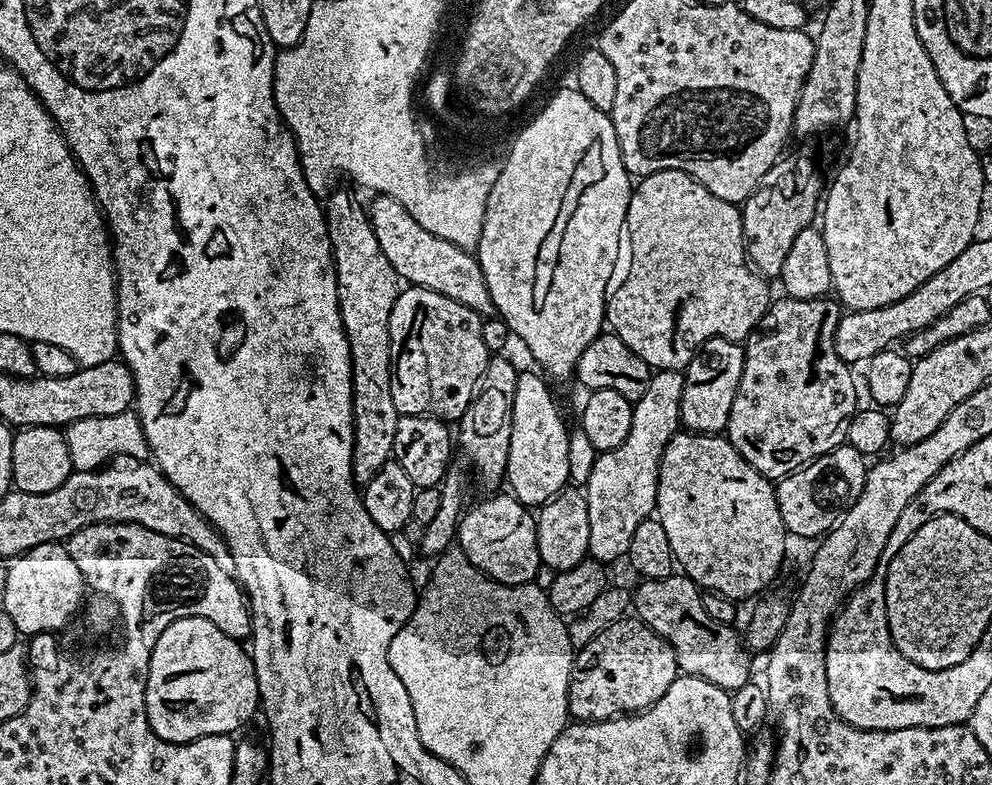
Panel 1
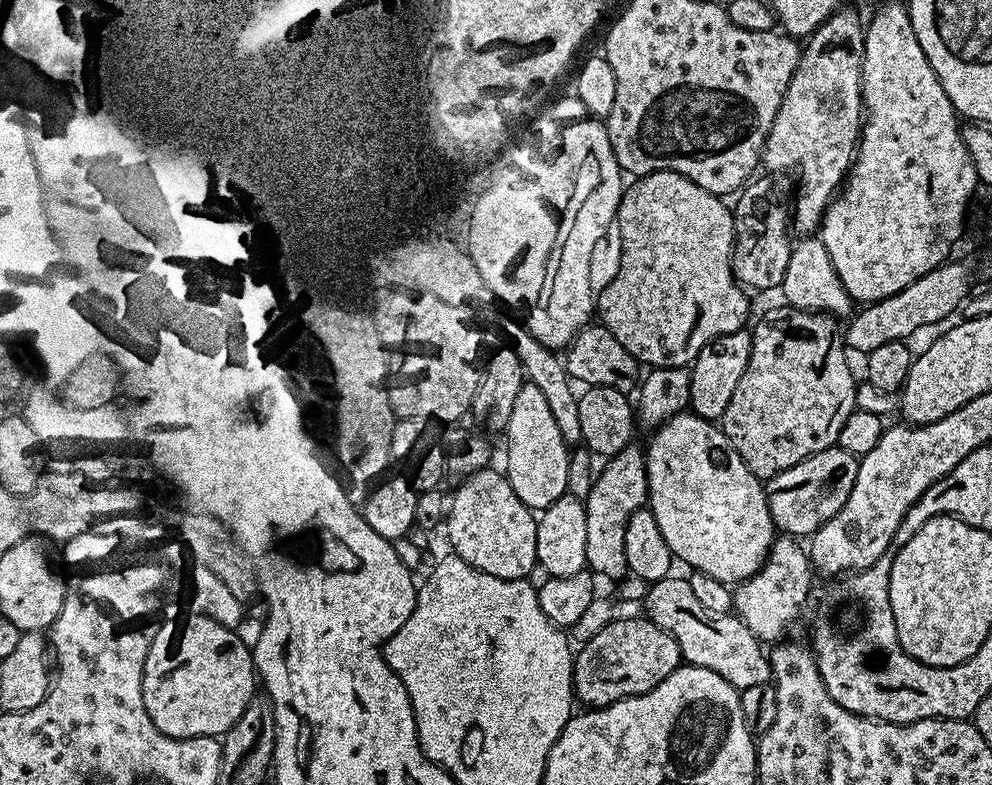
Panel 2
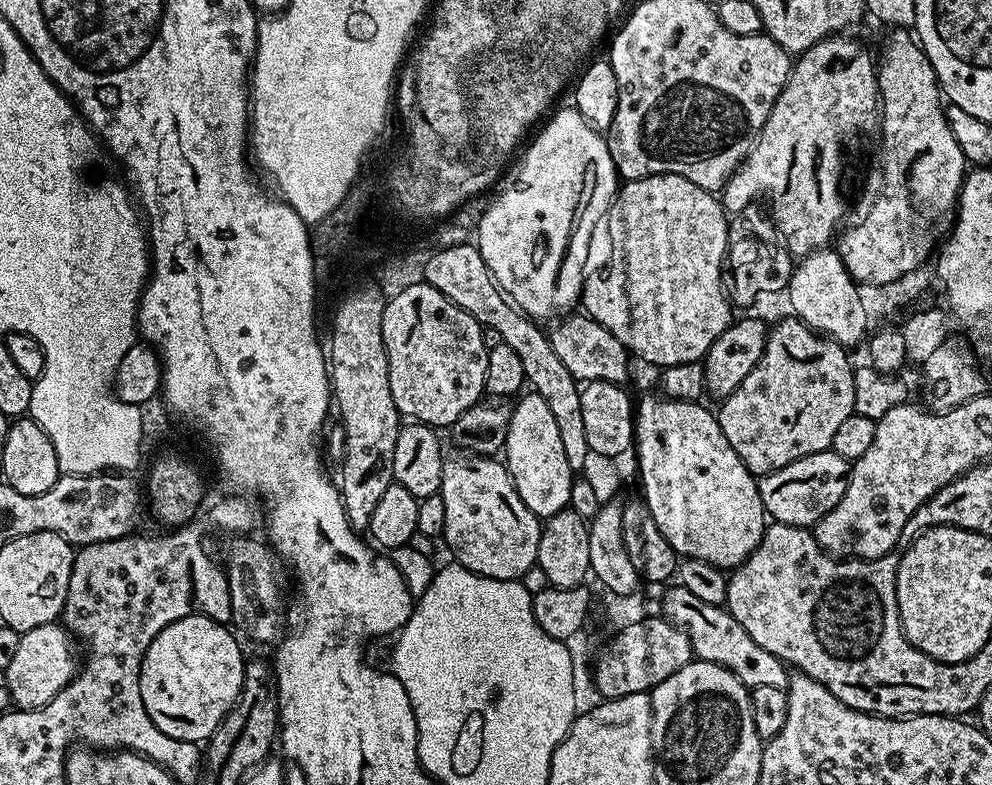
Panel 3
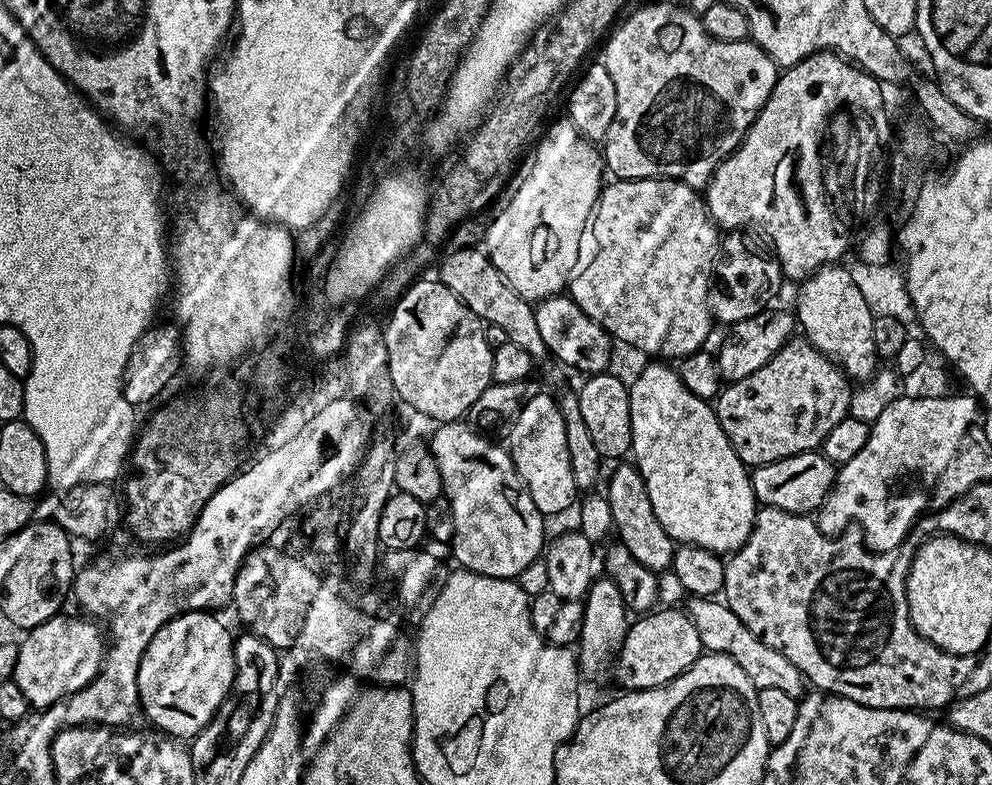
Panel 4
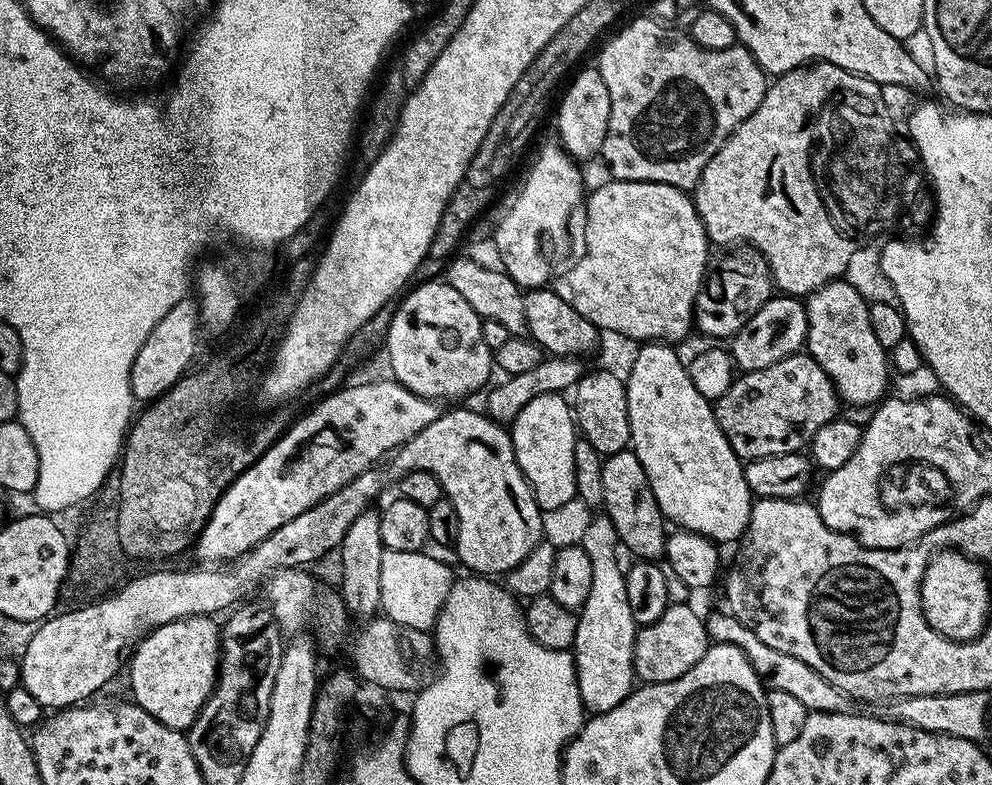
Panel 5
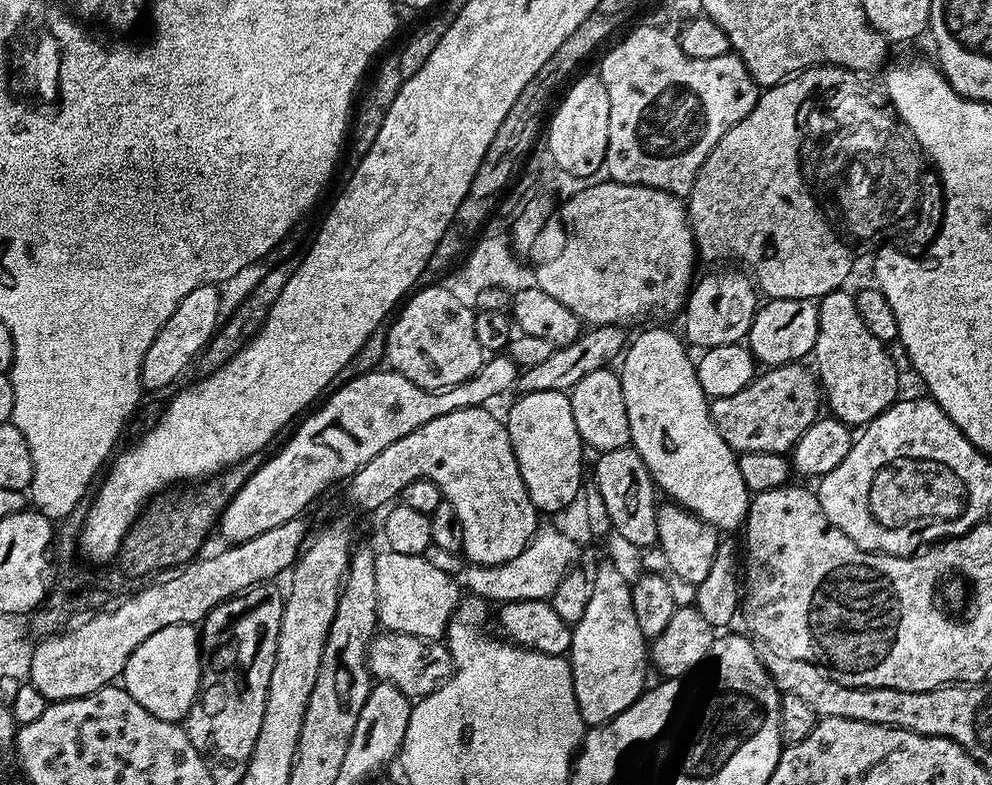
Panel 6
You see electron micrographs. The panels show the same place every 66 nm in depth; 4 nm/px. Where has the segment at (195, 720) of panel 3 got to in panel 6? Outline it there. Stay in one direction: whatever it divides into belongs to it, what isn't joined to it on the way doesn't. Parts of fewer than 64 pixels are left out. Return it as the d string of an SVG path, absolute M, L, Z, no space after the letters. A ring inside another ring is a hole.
M195 624L166 626L158 634L150 634L142 646L130 654L124 667L122 687L139 702L163 720L180 722L187 717L190 706L200 692L200 634Z

